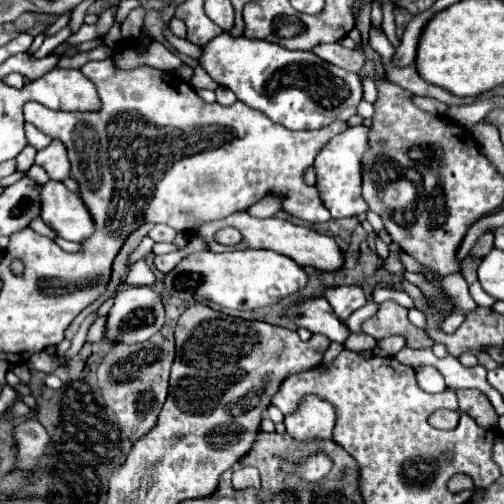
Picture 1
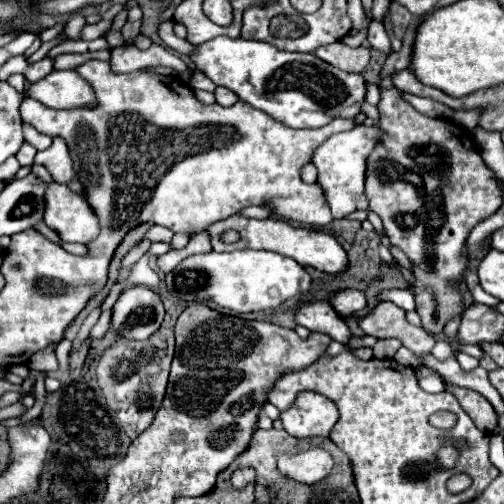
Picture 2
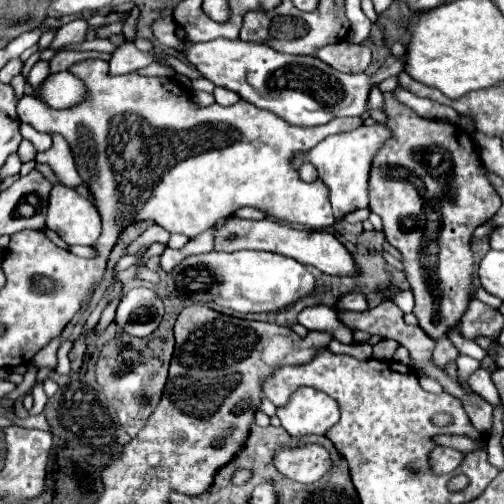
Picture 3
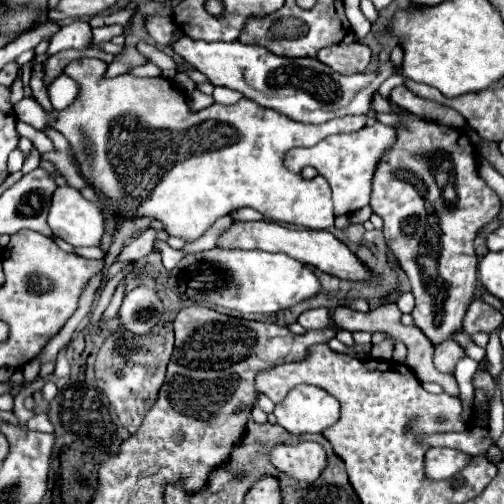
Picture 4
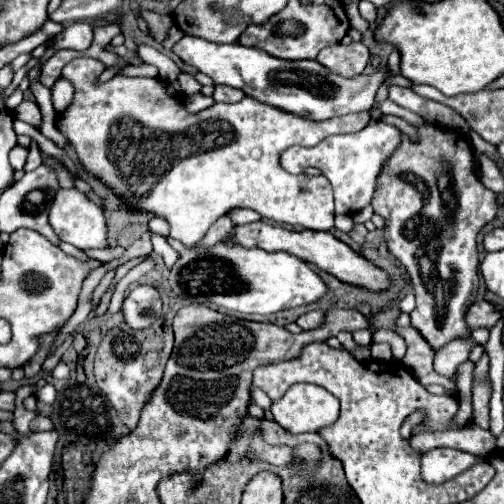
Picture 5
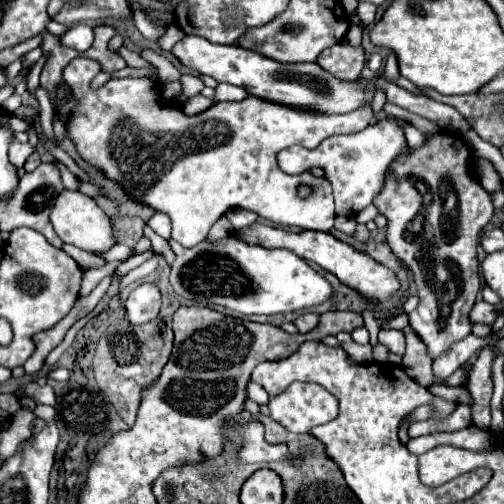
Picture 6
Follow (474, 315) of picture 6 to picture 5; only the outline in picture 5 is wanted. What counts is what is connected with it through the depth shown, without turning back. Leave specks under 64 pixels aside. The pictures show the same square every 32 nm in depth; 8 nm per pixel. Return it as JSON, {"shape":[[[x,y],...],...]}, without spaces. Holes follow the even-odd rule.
{"shape":[[[476,300],[466,314],[466,326],[468,330],[476,330],[476,328],[494,328],[494,324],[502,318],[502,314],[486,300]]]}

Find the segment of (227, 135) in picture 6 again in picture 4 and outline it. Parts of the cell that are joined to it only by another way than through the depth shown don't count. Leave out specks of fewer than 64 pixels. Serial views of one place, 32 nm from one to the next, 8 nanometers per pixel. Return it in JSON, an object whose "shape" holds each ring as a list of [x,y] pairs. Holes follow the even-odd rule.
{"shape":[[[76,60],[64,72],[78,80],[82,94],[78,100],[64,108],[46,112],[34,98],[22,98],[16,104],[18,120],[34,126],[36,130],[54,128],[70,142],[82,178],[86,178],[104,198],[104,236],[100,250],[106,254],[112,244],[112,234],[118,218],[154,218],[164,224],[168,234],[184,236],[186,242],[200,238],[220,216],[238,208],[250,206],[264,214],[268,220],[282,224],[298,224],[312,230],[326,230],[334,226],[332,192],[324,178],[306,182],[300,174],[292,174],[284,166],[284,156],[292,148],[308,148],[318,144],[330,134],[356,132],[366,126],[366,116],[332,118],[324,124],[296,124],[278,112],[260,108],[250,100],[240,100],[232,106],[212,104],[204,110],[190,110],[184,92],[168,78],[138,78],[122,74],[106,78],[108,64],[102,60]]]}

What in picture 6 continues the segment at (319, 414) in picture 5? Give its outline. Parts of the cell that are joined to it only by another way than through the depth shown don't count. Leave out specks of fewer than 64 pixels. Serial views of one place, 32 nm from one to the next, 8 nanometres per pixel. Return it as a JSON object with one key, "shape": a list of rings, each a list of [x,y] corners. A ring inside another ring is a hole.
{"shape":[[[312,382],[290,384],[280,396],[270,398],[270,416],[290,432],[310,432],[338,416],[338,400]]]}

